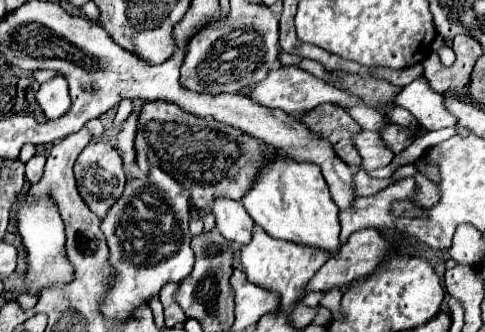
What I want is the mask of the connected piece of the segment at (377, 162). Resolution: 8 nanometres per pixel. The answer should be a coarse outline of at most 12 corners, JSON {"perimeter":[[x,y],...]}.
{"perimeter":[[363,130],[355,147],[369,171],[389,165],[395,157],[379,133]]}

